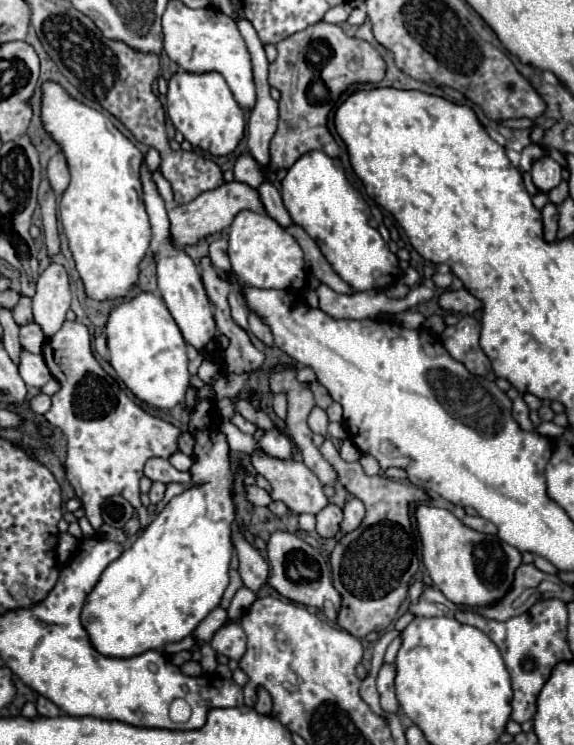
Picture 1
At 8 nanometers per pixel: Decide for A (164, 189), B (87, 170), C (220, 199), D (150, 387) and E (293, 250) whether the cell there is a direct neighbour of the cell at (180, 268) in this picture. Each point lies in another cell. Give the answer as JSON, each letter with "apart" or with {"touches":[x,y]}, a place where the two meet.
{"A":{"touches":[158,191]},"B":{"touches":[145,208]},"C":{"touches":[170,231]},"D":{"touches":[173,318]},"E":"apart"}

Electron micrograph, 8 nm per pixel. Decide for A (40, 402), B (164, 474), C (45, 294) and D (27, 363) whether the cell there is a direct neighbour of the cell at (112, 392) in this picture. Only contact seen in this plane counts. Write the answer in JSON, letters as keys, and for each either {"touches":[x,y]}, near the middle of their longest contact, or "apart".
{"A":{"touches":[50,406]},"B":{"touches":[151,458]},"C":{"touches":[56,331]},"D":{"touches":[46,365]}}

